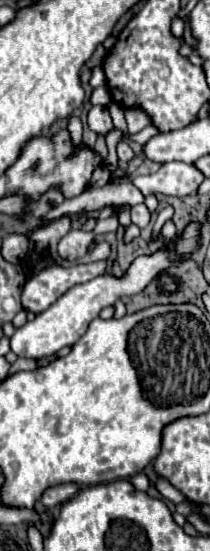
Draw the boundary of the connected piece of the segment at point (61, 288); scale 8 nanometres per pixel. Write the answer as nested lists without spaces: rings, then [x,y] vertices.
[[[107,261],[83,263],[83,265],[47,265],[39,273],[27,277],[21,289],[21,305],[27,313],[43,313],[61,295],[65,295],[73,285],[85,283],[93,277],[107,273]]]

